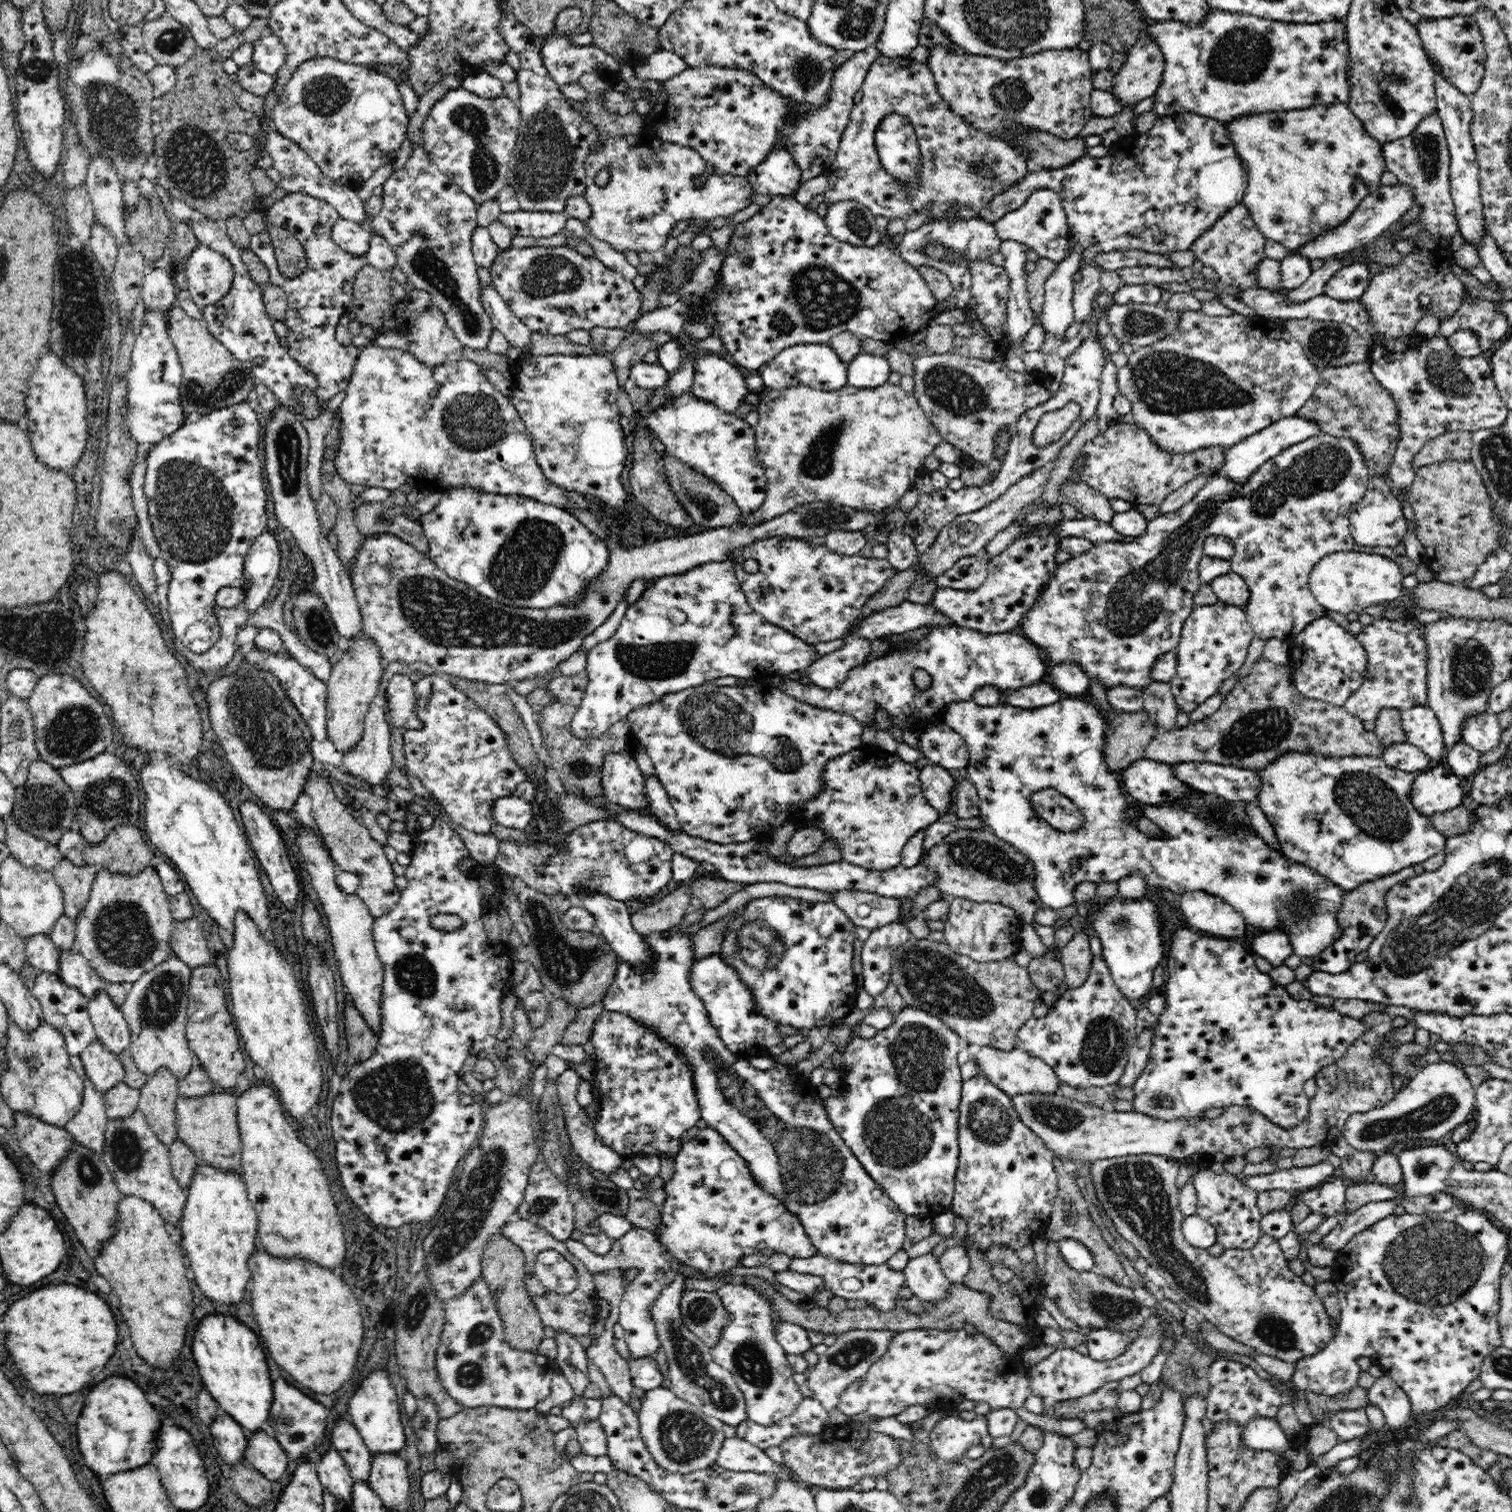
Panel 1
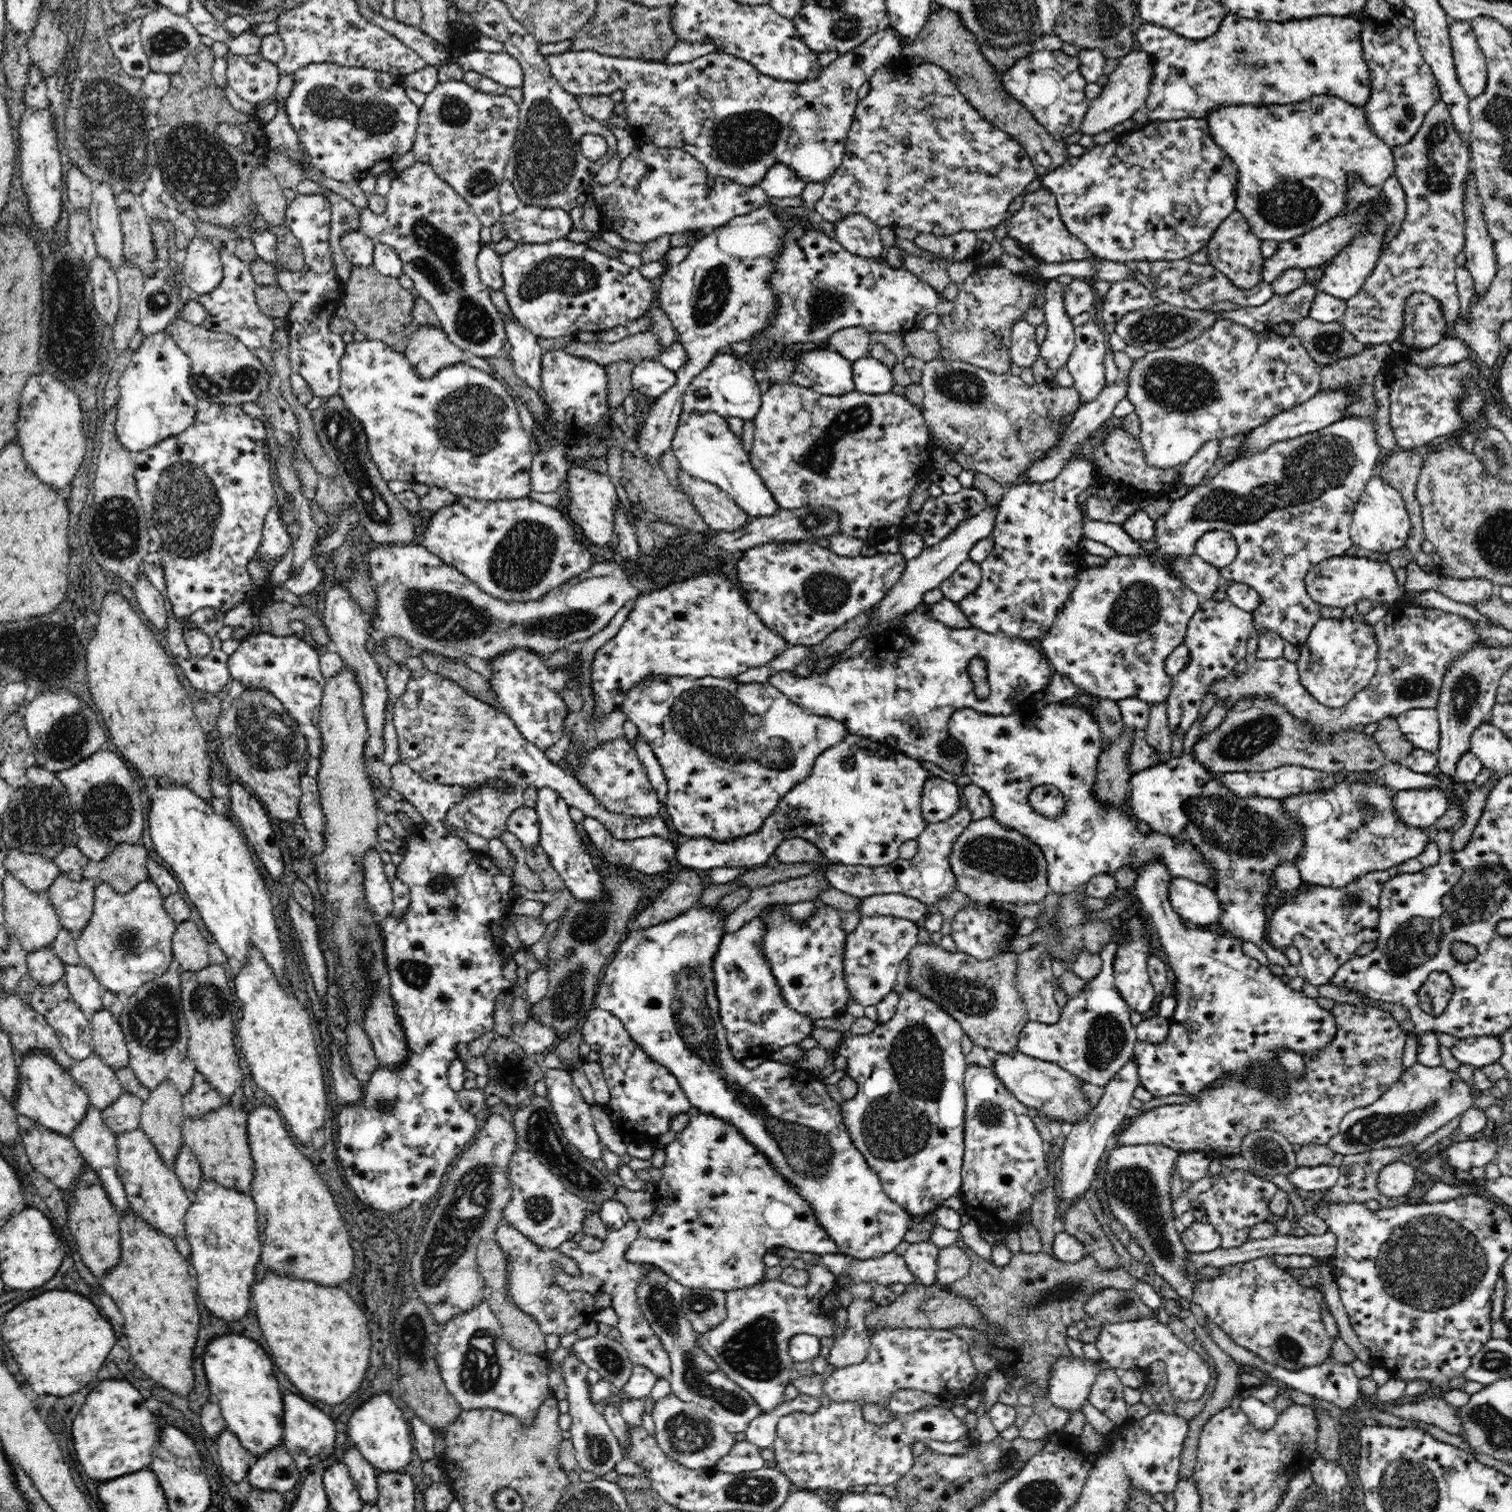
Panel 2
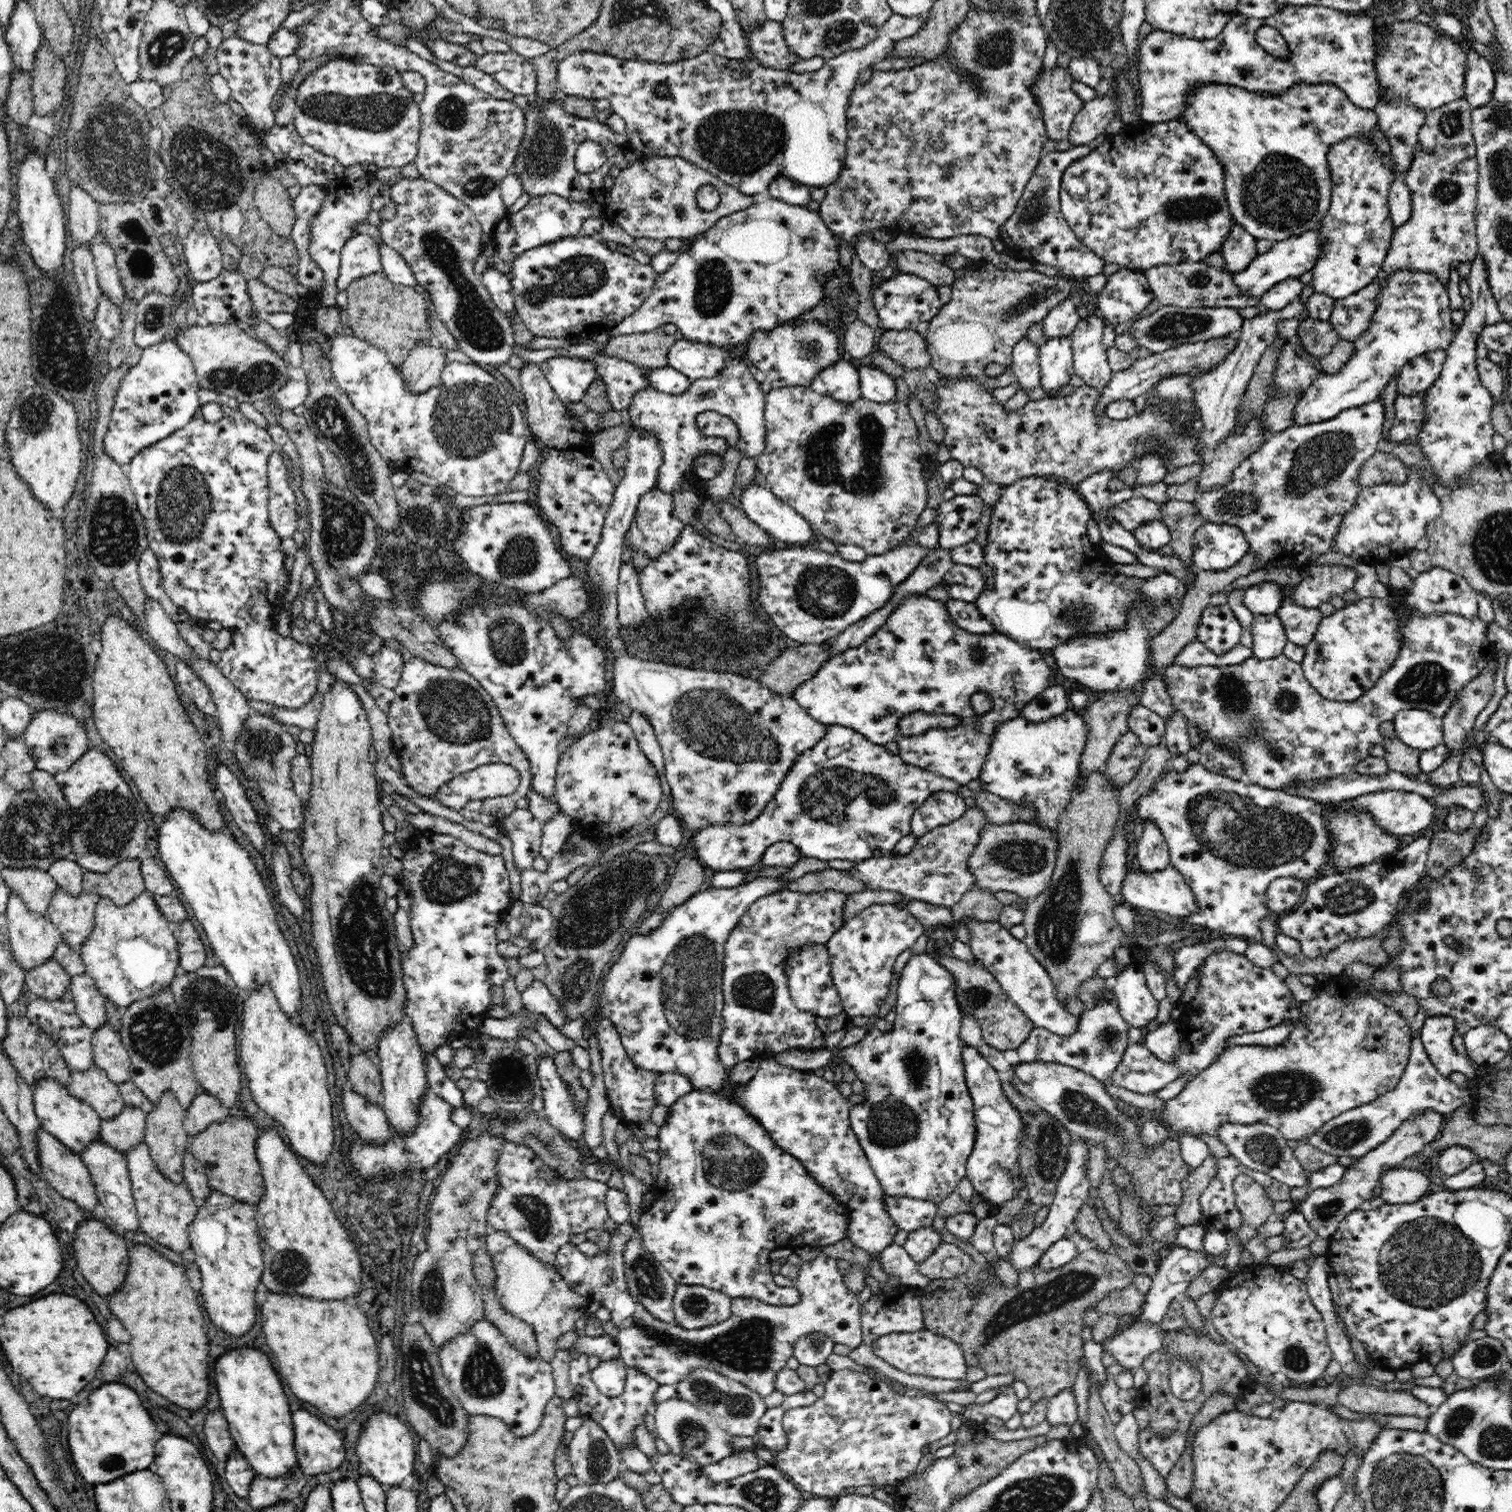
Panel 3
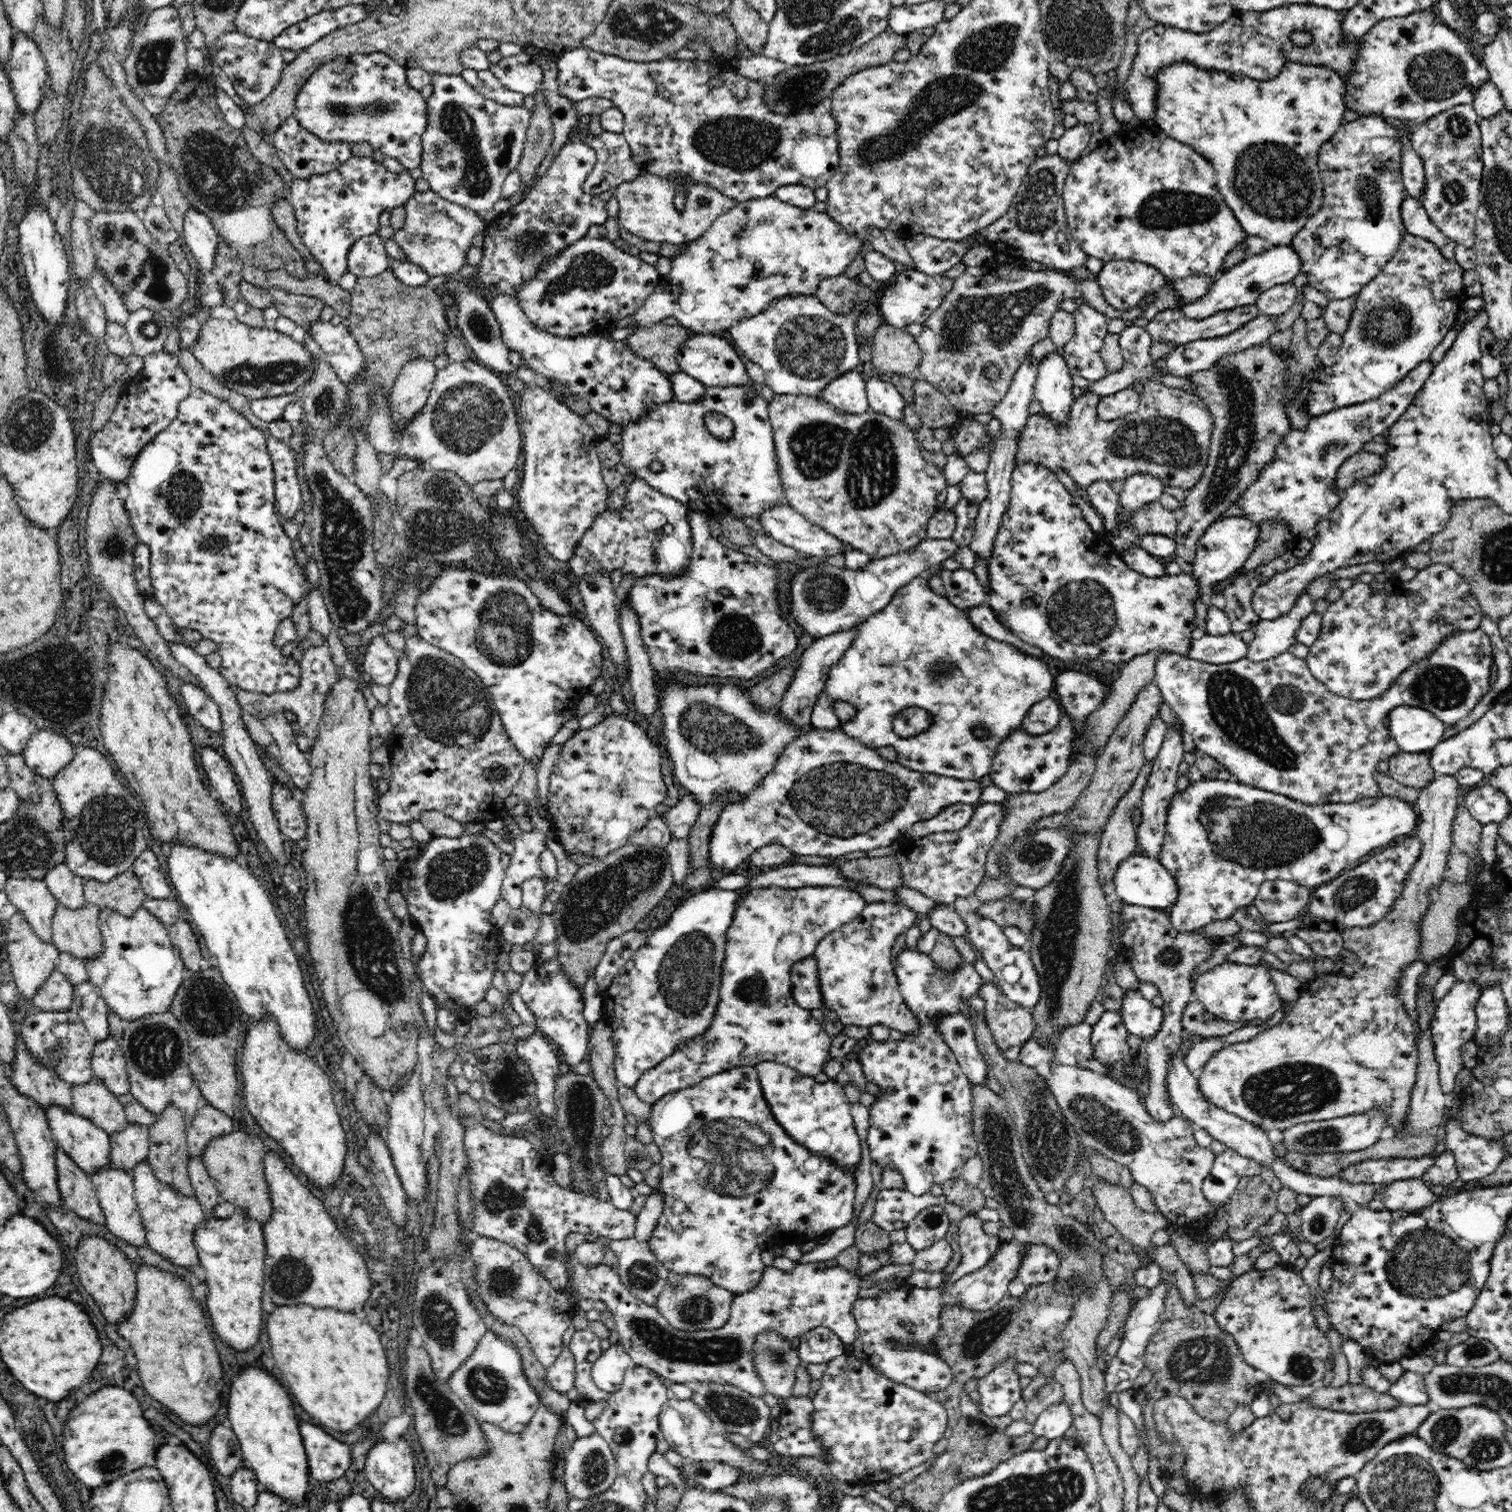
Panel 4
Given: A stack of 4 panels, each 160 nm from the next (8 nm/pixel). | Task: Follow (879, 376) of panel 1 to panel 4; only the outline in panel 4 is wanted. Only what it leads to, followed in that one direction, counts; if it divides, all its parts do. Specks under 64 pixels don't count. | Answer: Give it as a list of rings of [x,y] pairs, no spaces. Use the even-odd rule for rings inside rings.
[[[872,377],[866,380],[865,391],[870,409],[890,418],[902,420],[906,402],[899,390],[887,379]]]

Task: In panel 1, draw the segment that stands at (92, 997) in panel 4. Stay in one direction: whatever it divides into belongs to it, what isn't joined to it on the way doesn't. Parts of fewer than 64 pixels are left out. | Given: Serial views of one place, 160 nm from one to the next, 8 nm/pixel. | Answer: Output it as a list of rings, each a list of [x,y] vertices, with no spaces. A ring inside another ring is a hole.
[[[76,949],[60,950],[58,973],[68,986],[78,989],[88,999],[102,991],[107,983],[94,972],[86,957]]]

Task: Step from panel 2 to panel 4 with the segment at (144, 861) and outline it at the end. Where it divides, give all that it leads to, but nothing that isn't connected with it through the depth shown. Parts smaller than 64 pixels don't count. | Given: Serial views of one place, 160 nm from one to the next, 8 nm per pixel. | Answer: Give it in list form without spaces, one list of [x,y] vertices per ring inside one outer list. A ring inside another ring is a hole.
[[[134,871],[117,874],[110,882],[99,882],[87,879],[84,884],[83,895],[86,902],[100,908],[112,909],[125,917],[133,915],[149,898],[140,886],[138,877]]]

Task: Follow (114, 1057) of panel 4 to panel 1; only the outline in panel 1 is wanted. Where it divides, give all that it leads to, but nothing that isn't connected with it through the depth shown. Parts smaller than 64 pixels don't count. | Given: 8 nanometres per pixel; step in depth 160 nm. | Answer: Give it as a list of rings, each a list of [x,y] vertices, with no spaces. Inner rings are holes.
[[[105,990],[88,999],[87,1009],[93,1022],[97,1039],[117,1056],[126,1051],[131,1032],[121,1009],[110,999]]]

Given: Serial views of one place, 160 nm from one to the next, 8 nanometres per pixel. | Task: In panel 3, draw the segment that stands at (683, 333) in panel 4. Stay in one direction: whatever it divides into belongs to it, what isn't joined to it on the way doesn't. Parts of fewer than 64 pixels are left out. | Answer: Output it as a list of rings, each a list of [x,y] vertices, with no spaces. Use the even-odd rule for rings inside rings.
[[[660,328],[645,333],[610,336],[603,344],[601,354],[632,362],[644,369],[667,365],[669,348],[678,340],[678,334],[668,335]]]

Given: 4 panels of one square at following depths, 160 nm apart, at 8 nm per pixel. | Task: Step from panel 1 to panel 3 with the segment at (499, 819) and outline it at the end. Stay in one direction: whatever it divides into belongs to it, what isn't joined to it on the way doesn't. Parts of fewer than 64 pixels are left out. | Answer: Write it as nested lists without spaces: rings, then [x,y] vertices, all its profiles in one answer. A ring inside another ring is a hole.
[[[516,809],[500,823],[502,832],[512,841],[513,859],[519,873],[533,868],[534,860],[540,855],[544,825],[528,809]]]

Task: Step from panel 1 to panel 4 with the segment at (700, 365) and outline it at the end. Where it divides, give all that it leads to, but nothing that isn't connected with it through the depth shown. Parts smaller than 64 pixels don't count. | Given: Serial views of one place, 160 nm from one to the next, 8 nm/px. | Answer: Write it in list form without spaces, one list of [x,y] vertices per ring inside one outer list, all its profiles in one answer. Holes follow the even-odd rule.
[[[748,385],[710,386],[699,401],[674,400],[654,405],[641,419],[623,428],[619,445],[621,463],[658,492],[678,499],[690,511],[702,513],[708,521],[710,534],[720,536],[721,518],[759,520],[765,508],[786,504],[768,405],[759,390],[750,389]],[[709,412],[732,420],[734,435],[730,440],[716,438],[708,432],[704,417]],[[656,460],[662,464],[662,469],[653,472],[650,464]]]

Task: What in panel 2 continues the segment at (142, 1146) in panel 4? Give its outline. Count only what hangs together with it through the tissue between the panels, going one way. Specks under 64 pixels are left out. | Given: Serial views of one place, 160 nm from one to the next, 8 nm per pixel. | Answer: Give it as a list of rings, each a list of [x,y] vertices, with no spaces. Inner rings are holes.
[[[123,1094],[105,1109],[101,1110],[102,1120],[116,1136],[140,1128],[140,1113],[143,1101],[136,1096]]]

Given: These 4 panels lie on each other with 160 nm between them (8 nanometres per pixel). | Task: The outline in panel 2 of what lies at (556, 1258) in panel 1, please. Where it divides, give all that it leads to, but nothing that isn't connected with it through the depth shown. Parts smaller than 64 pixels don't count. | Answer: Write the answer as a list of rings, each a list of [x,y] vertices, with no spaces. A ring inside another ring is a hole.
[[[632,1218],[620,1228],[620,1230],[609,1231],[608,1237],[603,1241],[602,1248],[598,1252],[585,1251],[579,1242],[566,1241],[560,1246],[560,1252],[573,1258],[578,1263],[578,1276],[564,1273],[558,1263],[553,1262],[553,1279],[567,1291],[592,1293],[593,1295],[609,1294],[609,1305],[615,1310],[618,1317],[617,1328],[622,1337],[622,1347],[626,1349],[632,1364],[648,1367],[656,1378],[671,1380],[671,1364],[667,1350],[664,1350],[662,1341],[654,1335],[650,1323],[646,1320],[644,1313],[638,1304],[638,1293],[636,1290],[640,1280],[644,1278],[644,1270],[657,1268],[656,1265],[648,1263],[635,1263],[626,1260],[625,1252],[638,1236],[640,1227],[639,1222]]]

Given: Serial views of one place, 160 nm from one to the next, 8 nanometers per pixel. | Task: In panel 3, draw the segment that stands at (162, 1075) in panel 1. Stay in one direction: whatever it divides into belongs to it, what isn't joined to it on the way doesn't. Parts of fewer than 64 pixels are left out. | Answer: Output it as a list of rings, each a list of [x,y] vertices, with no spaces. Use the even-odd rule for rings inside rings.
[[[166,1090],[162,1098],[147,1114],[146,1136],[144,1141],[148,1145],[154,1164],[158,1170],[170,1181],[180,1184],[183,1182],[183,1158],[190,1146],[190,1136],[184,1130],[185,1108],[178,1102],[172,1091]]]

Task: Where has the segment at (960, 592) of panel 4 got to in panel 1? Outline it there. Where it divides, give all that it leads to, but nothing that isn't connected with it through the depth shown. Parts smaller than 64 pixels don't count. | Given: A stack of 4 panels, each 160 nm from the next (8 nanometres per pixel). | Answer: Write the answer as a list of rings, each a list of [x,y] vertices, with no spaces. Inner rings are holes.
[[[983,555],[961,558],[950,570],[938,576],[935,584],[953,590],[977,590],[985,582],[990,561]]]

